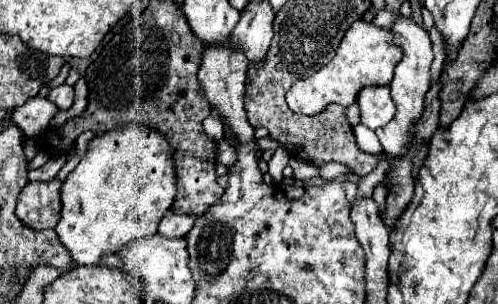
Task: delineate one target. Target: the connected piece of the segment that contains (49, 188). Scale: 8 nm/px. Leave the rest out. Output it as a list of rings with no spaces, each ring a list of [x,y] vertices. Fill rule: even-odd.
[[[54,178],[50,182],[28,182],[16,204],[16,216],[34,230],[54,228],[60,220],[60,186],[62,180]]]

